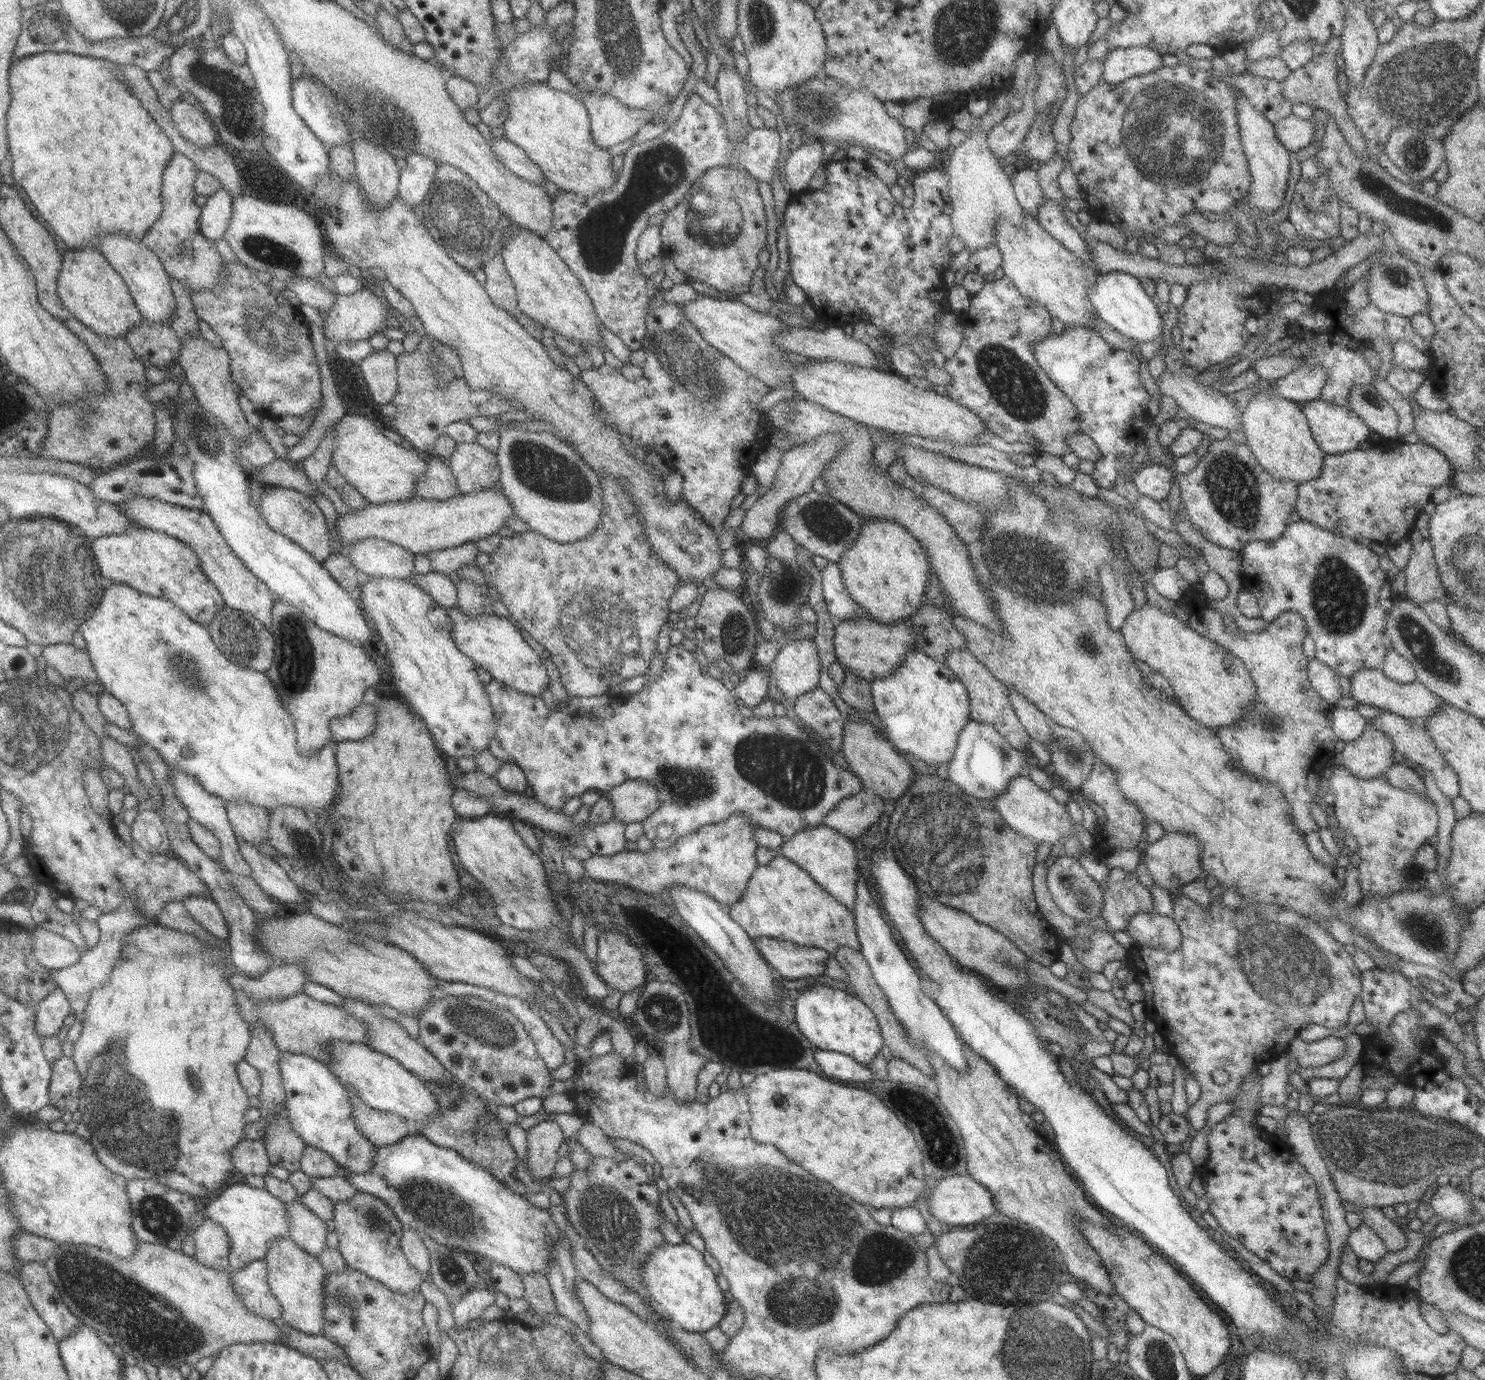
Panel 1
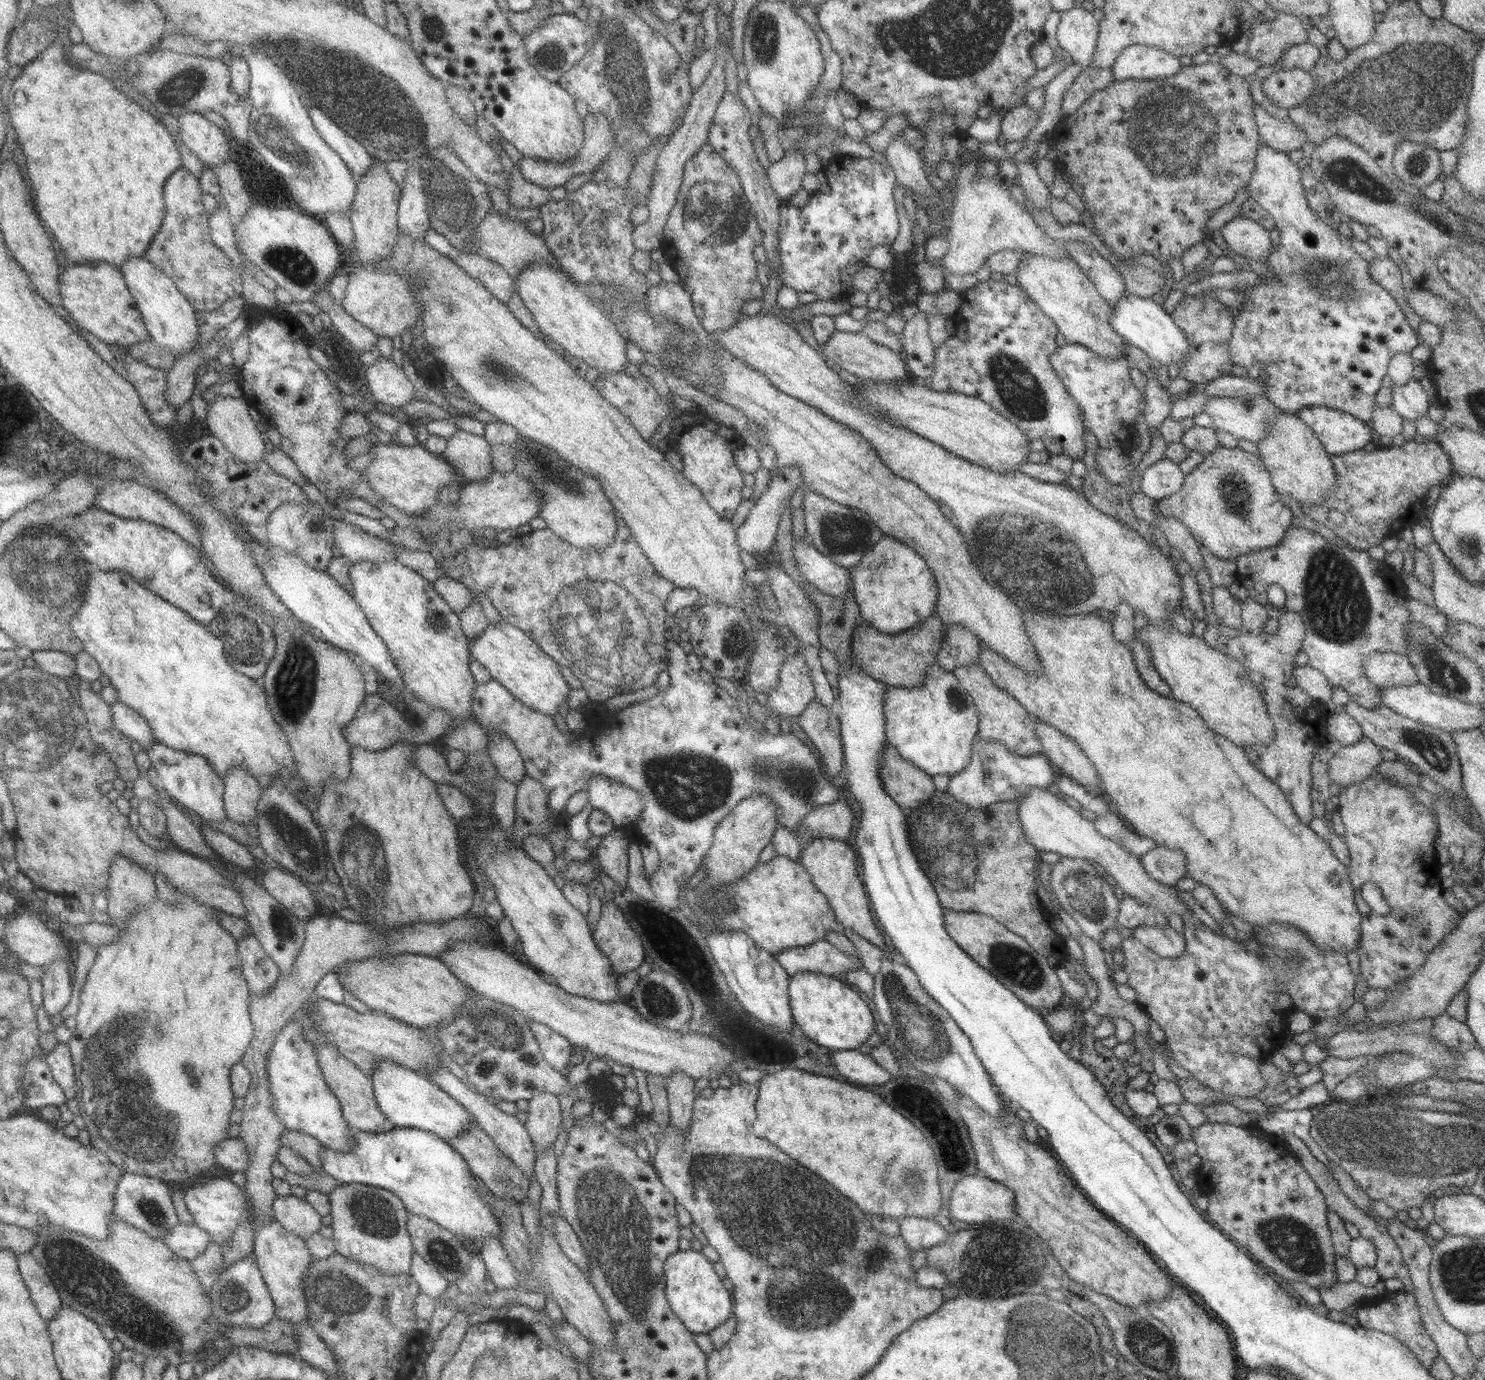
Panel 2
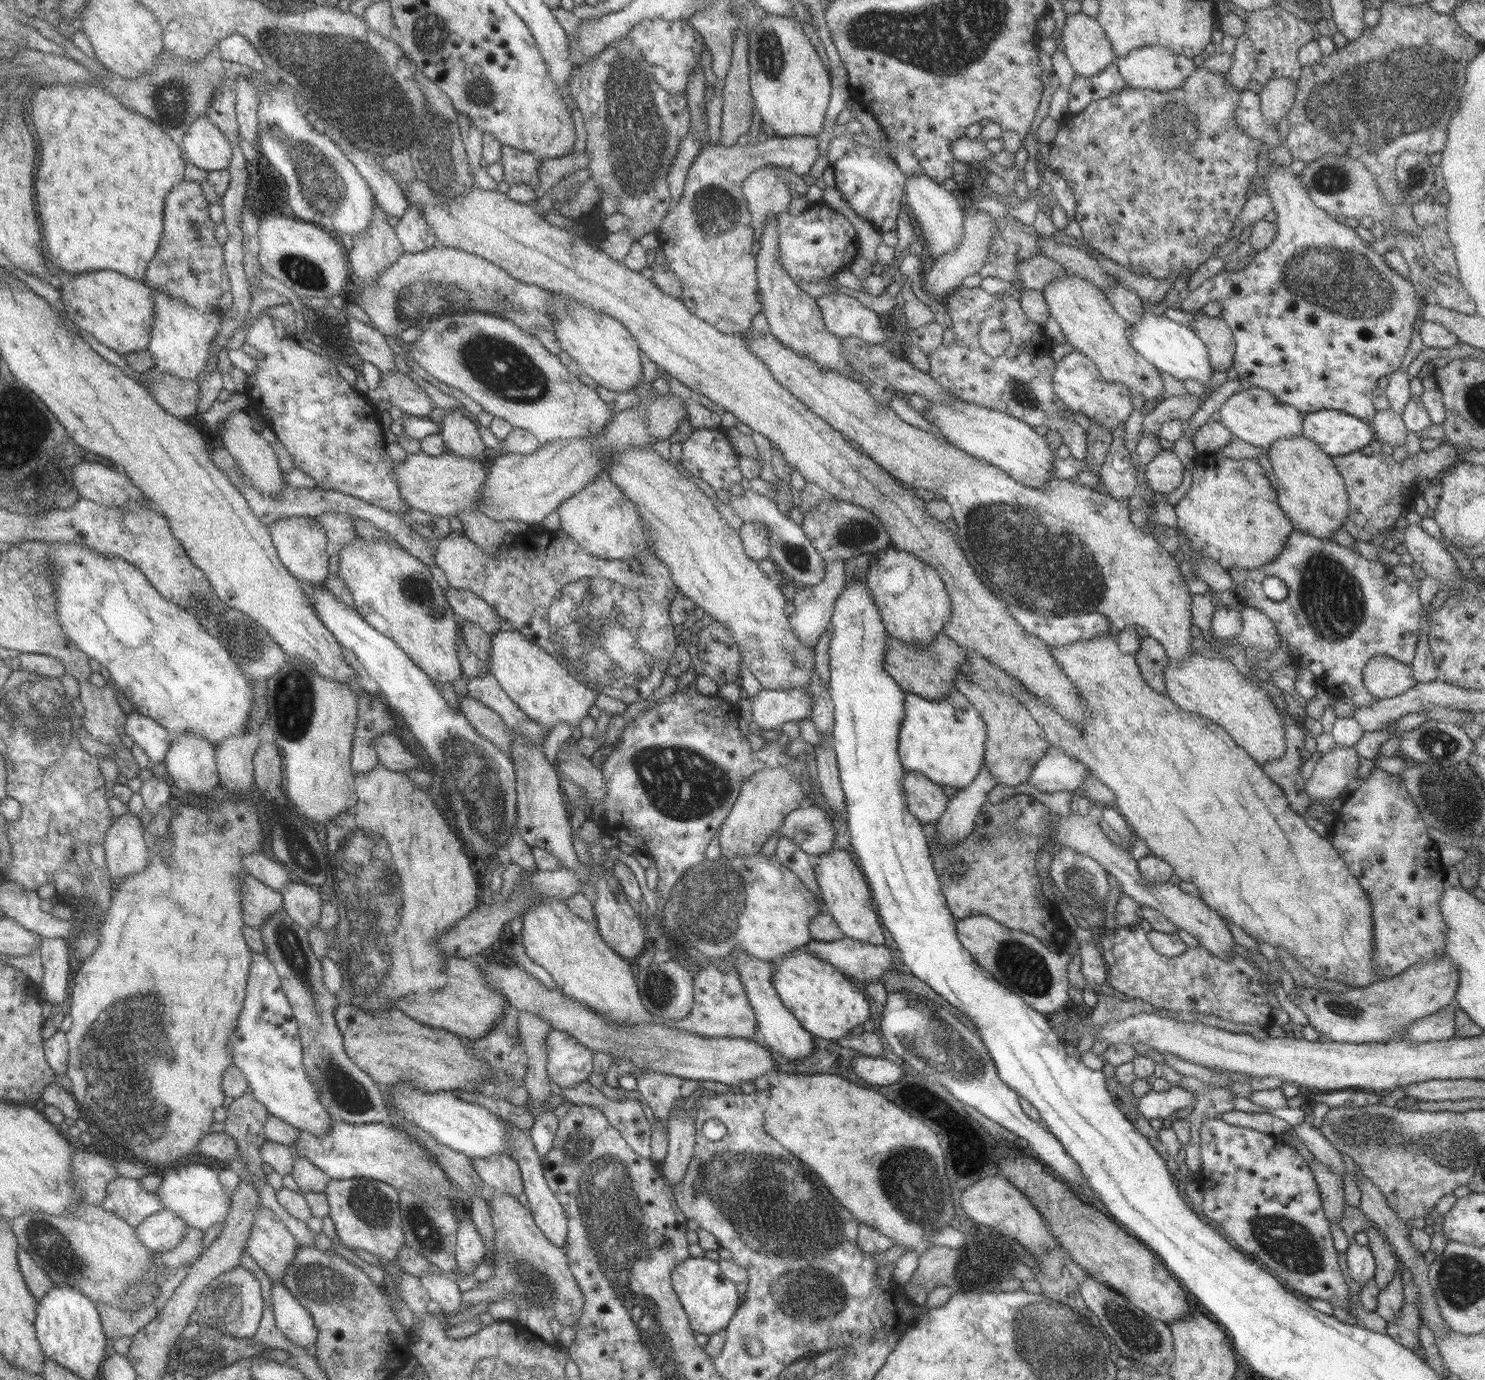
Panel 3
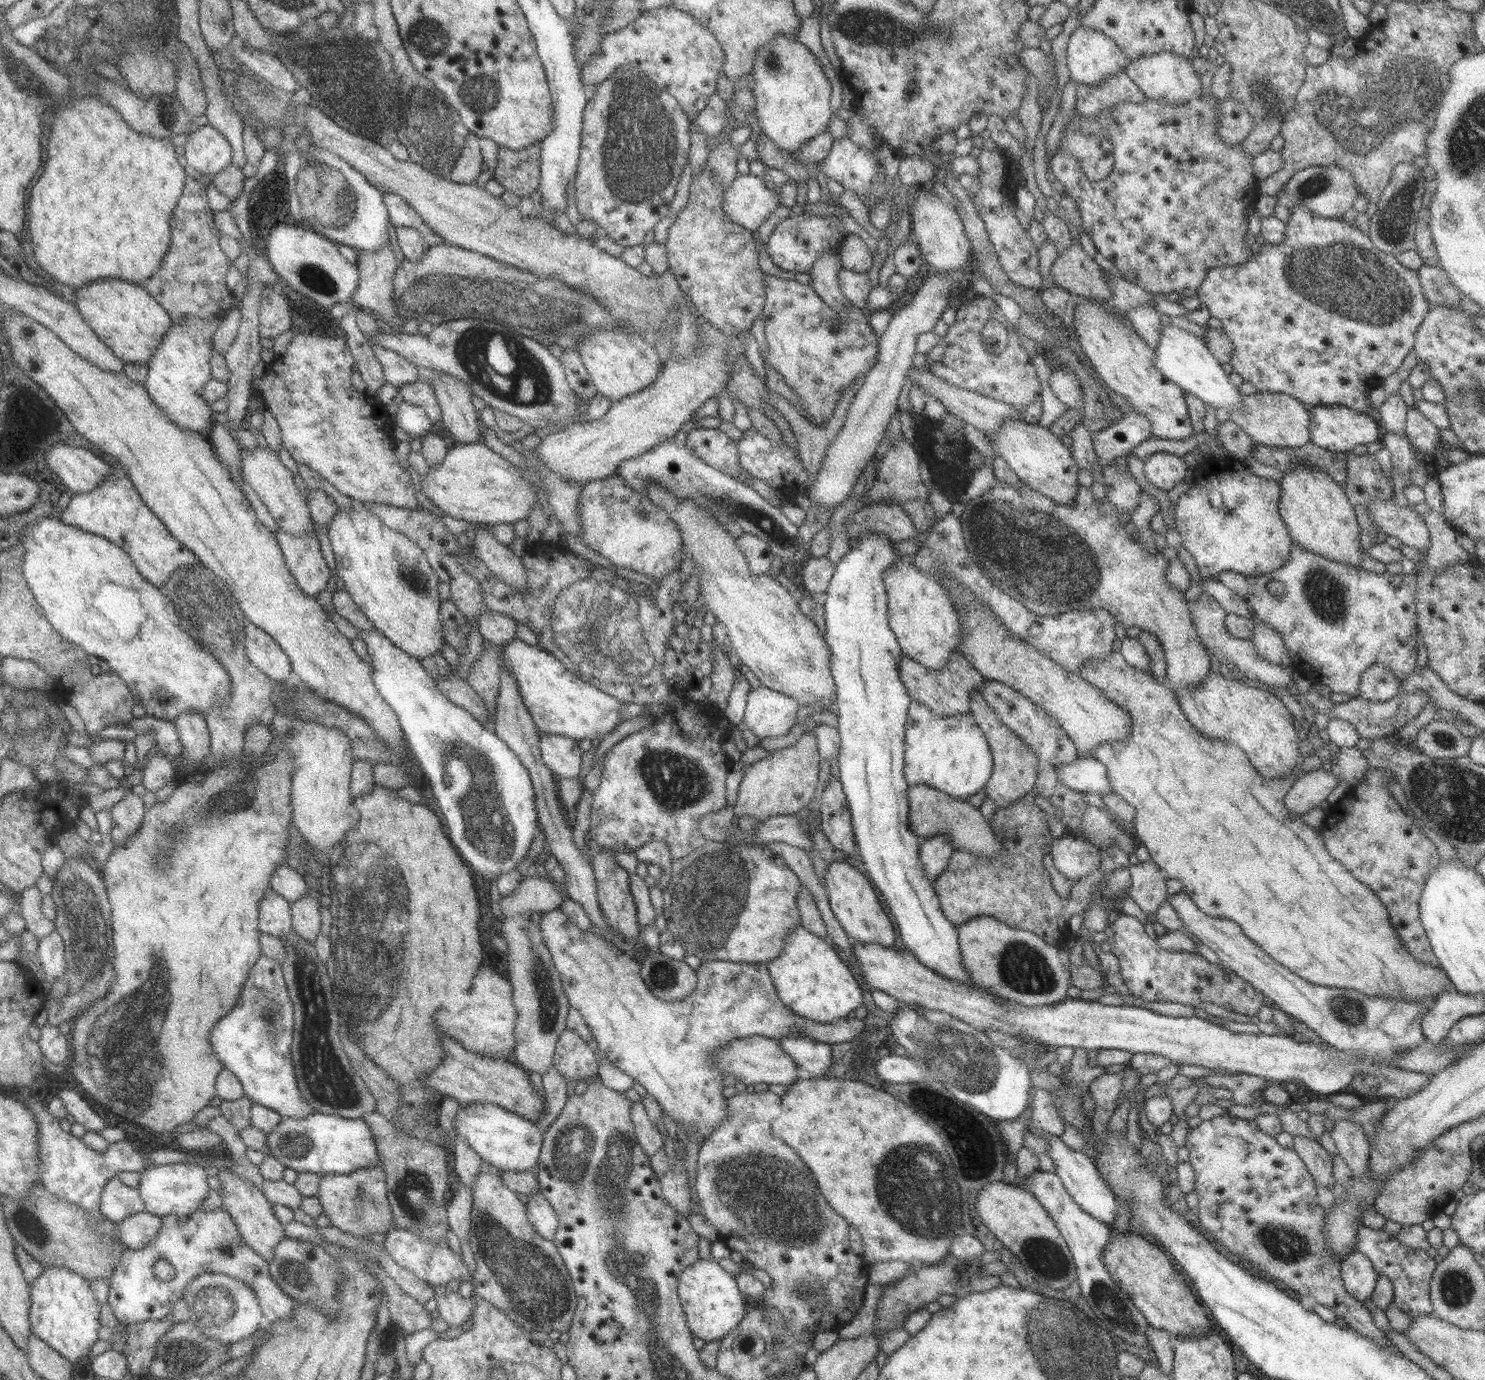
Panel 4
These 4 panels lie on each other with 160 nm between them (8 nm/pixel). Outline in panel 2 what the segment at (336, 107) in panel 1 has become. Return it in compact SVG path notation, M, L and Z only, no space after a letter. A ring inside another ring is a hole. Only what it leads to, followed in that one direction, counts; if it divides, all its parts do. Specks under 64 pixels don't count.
M314 106L309 108L309 115L318 131L318 134L333 148L341 159L347 164L356 181L370 170L373 163L372 155L359 140L342 130L330 116L322 112L322 108Z

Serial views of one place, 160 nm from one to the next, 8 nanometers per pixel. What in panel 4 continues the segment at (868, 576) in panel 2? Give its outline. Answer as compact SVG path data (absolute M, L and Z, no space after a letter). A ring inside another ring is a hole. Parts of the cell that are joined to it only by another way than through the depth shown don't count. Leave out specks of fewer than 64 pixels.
M908 559L893 562L883 574L884 586L888 597L888 618L892 632L896 635L902 652L912 660L931 669L941 669L950 658L950 653L957 650L962 636L959 614L945 588L931 574L922 572Z

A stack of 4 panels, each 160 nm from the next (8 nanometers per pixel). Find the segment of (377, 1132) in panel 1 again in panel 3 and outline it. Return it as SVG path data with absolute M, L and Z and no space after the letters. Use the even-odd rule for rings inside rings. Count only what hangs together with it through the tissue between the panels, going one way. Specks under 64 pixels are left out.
M284 907L267 916L258 929L266 947L265 954L276 967L281 988L299 1024L303 1063L322 1104L334 1119L352 1124L391 1125L392 1116L383 1098L384 1092L345 1051L344 1039L334 1016L338 1006L336 994L324 986L322 963L315 957L308 931L294 922Z

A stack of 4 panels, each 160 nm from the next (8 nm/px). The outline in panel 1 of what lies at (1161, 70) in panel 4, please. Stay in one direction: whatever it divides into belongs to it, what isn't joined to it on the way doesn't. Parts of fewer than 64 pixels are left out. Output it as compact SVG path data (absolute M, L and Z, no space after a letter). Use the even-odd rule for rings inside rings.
M1144 46L1114 48L1102 61L1103 80L1110 84L1120 84L1123 80L1163 66L1162 55L1153 48Z

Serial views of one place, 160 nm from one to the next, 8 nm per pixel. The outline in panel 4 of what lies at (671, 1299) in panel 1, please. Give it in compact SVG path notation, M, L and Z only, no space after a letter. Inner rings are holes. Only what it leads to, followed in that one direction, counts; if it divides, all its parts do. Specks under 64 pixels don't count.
M698 1260L680 1274L678 1284L680 1297L687 1323L694 1337L706 1343L724 1338L736 1329L749 1307L746 1296L738 1289L732 1274L719 1266L716 1260Z

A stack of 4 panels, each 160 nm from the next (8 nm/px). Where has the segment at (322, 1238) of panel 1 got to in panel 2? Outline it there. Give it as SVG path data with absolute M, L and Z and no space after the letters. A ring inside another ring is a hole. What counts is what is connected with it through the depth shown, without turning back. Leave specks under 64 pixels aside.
M277 1196L273 1204L274 1219L284 1229L296 1234L302 1239L317 1234L322 1229L322 1216L309 1204L298 1196Z

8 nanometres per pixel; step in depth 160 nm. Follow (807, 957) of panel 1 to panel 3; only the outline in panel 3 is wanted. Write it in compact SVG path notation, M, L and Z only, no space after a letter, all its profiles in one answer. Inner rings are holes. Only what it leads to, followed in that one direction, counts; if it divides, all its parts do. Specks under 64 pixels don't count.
M845 936L842 940L834 940L832 942L812 939L808 944L801 946L798 951L807 952L808 954L810 954L810 956L815 956L816 958L819 958L824 962L829 962L832 966L842 971L846 976L850 975L862 982L870 982L870 981L883 982L883 974L886 971L894 971L895 973L900 973L895 971L892 965L892 960L897 953L890 950L890 948L885 944L876 946L866 942L858 942L857 940Z

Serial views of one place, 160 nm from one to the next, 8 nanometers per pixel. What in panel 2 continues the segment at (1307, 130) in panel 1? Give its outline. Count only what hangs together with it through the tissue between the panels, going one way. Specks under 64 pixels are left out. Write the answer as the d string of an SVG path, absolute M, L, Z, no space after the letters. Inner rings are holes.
M1258 103L1254 112L1262 143L1287 154L1306 144L1307 134L1285 113L1277 113L1269 105Z

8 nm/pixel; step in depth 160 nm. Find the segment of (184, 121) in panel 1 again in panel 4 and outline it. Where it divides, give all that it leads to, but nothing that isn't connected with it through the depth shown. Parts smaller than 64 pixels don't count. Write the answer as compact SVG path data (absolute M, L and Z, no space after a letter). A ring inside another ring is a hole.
M210 124L190 133L182 150L186 164L206 176L224 171L233 160L232 145Z

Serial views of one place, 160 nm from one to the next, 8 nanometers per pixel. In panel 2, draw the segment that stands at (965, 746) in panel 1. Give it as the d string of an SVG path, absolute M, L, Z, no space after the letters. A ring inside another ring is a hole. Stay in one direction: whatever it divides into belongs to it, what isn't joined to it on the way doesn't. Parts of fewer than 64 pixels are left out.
M976 737L972 746L972 756L966 768L954 773L950 778L947 793L956 802L967 804L971 809L1016 801L1026 796L1030 788L1045 788L1056 782L1057 770L1045 755L1018 756L1012 754L1004 744L994 739Z

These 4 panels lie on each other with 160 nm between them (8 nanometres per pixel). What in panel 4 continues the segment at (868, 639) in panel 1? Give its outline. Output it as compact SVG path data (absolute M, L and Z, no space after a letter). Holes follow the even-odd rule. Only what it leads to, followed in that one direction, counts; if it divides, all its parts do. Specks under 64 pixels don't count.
M958 650L950 653L950 658L941 669L928 668L902 653L899 660L899 675L910 698L930 707L936 716L970 713L970 691L978 691L977 686L986 680Z

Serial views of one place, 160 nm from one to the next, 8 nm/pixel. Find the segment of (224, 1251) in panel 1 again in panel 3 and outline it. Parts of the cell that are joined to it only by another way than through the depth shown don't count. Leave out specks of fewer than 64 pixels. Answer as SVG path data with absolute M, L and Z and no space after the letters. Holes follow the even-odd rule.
M165 1209L144 1220L137 1229L142 1242L148 1248L158 1253L166 1253L182 1245L182 1241L190 1233L190 1224L176 1212Z

